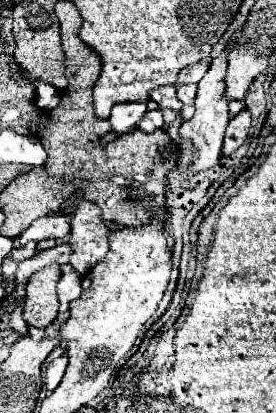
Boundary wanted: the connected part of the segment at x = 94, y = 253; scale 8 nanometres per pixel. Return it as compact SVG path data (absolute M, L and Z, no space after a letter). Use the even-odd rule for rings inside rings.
M81 190L73 192L67 198L67 204L75 204L73 212L65 210L65 214L71 218L71 240L69 240L71 258L69 258L69 264L73 266L75 272L87 274L109 252L109 244L107 244L109 230L101 218L99 208L93 202L83 200Z

